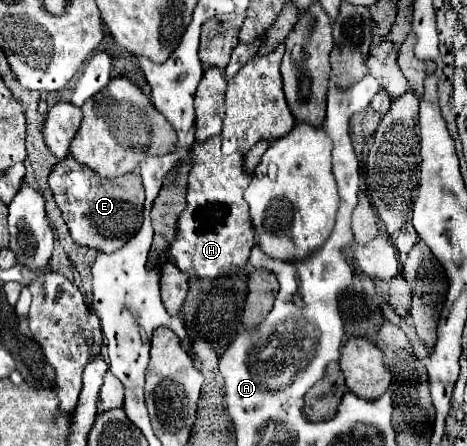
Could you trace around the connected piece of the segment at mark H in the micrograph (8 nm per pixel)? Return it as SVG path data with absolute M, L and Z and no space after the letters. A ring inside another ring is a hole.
M221 136L191 146L191 170L185 196L187 208L177 220L171 258L181 270L197 278L217 278L249 260L249 252L255 244L255 228L249 218L249 206L243 198L243 192L251 182L251 174L243 170L243 162L241 152L231 156L221 152Z

